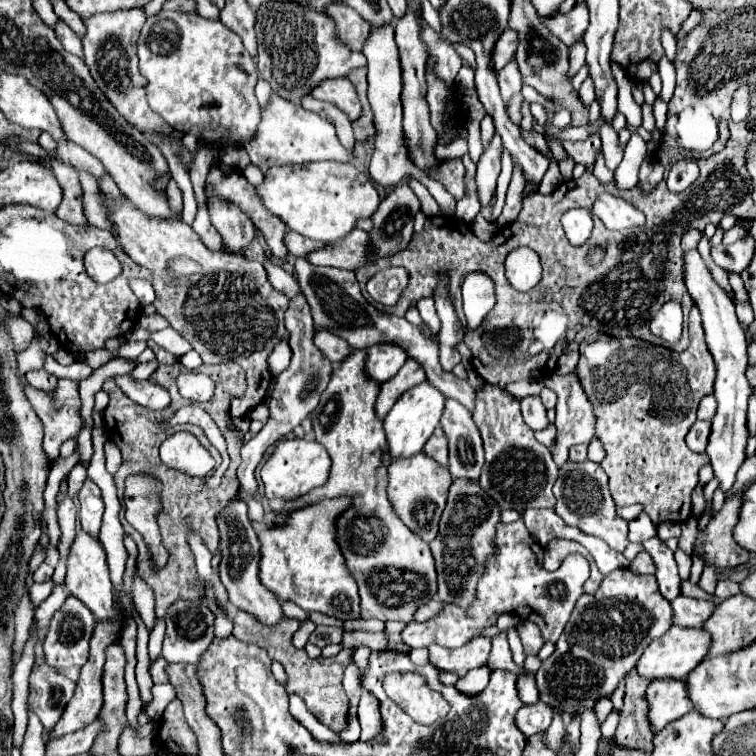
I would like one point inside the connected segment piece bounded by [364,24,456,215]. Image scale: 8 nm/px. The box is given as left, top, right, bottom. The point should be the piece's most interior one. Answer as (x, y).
(390, 163)

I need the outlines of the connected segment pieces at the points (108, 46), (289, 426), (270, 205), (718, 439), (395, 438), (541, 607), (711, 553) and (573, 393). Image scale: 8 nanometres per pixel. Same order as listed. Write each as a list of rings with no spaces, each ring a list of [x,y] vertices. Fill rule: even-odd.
[[[132,8],[132,10],[116,10],[112,14],[94,14],[90,18],[84,18],[86,34],[82,38],[84,44],[84,60],[90,68],[92,78],[96,80],[98,88],[104,90],[108,100],[116,106],[116,110],[138,130],[144,132],[168,132],[182,136],[180,132],[174,132],[156,112],[150,110],[146,102],[146,80],[138,72],[138,56],[136,56],[136,40],[140,34],[140,28],[144,24],[144,8]]]
[[[302,294],[294,296],[290,300],[290,308],[286,310],[286,330],[290,332],[290,348],[292,348],[292,362],[290,366],[278,374],[272,382],[270,394],[268,394],[268,404],[270,404],[270,418],[264,424],[264,428],[242,446],[242,464],[238,466],[238,480],[240,480],[240,492],[246,494],[258,494],[258,482],[254,478],[254,470],[260,464],[264,452],[274,446],[278,440],[282,440],[286,434],[290,434],[316,406],[320,400],[320,394],[326,390],[330,374],[332,374],[332,364],[324,360],[320,350],[312,342],[312,316],[308,302]]]
[[[314,162],[292,168],[272,168],[264,176],[258,194],[264,206],[282,218],[290,230],[324,244],[336,242],[336,238],[350,234],[358,220],[372,218],[380,204],[376,184],[356,166],[340,162]]]
[[[698,250],[684,252],[684,284],[700,308],[702,314],[702,324],[706,332],[706,344],[708,350],[714,356],[716,364],[716,380],[714,380],[714,396],[718,402],[716,414],[712,418],[712,432],[708,438],[706,454],[710,456],[710,464],[714,468],[714,476],[720,482],[718,488],[722,492],[732,490],[736,482],[736,472],[742,466],[746,458],[746,440],[748,440],[748,424],[746,424],[746,408],[748,408],[748,398],[752,396],[752,386],[746,380],[746,366],[748,366],[748,356],[746,356],[746,332],[742,324],[738,322],[734,314],[734,302],[726,296],[726,292],[712,280],[706,264],[702,262]]]
[[[424,380],[420,386],[414,386],[412,390],[406,390],[402,394],[402,398],[396,400],[396,404],[392,406],[392,410],[388,412],[388,416],[384,420],[388,452],[392,454],[392,458],[412,456],[424,448],[426,440],[430,438],[430,434],[434,432],[434,428],[440,422],[444,402],[446,402],[446,396],[440,394],[440,390],[436,390],[428,380]]]
[[[522,520],[512,524],[498,524],[496,526],[496,546],[498,554],[496,558],[486,566],[486,574],[478,582],[478,598],[472,604],[470,610],[462,610],[454,604],[446,604],[444,610],[426,620],[426,622],[412,622],[406,624],[402,630],[402,640],[412,648],[424,648],[430,644],[440,644],[444,648],[458,648],[466,644],[474,632],[480,628],[496,624],[496,618],[504,612],[516,612],[516,608],[528,604],[534,614],[542,616],[542,622],[536,622],[542,630],[542,636],[546,640],[558,640],[562,634],[568,618],[572,616],[572,610],[576,606],[576,600],[584,594],[582,586],[590,576],[588,560],[582,554],[570,554],[560,570],[546,572],[542,568],[542,556],[534,548],[534,540],[530,538],[526,526]]]
[[[748,484],[738,494],[726,500],[724,508],[718,514],[714,514],[714,518],[710,520],[706,534],[698,534],[698,540],[696,540],[696,552],[702,552],[706,558],[706,564],[714,564],[718,570],[740,566],[750,558],[748,550],[742,550],[742,546],[736,546],[736,540],[732,534],[736,526],[736,518],[740,516],[744,490],[748,490]]]
[[[576,372],[566,374],[566,376],[550,374],[544,380],[544,386],[548,386],[550,390],[554,390],[558,394],[556,422],[554,422],[556,428],[558,428],[558,438],[556,438],[556,444],[552,446],[552,456],[554,456],[554,462],[558,466],[562,466],[568,460],[568,448],[570,446],[584,444],[584,442],[590,442],[594,438],[594,432],[596,432],[596,416],[594,416],[592,404],[588,402],[588,398],[584,394],[584,388],[580,386],[580,378],[578,378]]]

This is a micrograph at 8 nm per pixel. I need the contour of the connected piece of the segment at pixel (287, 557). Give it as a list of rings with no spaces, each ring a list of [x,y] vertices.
[[[324,498],[294,510],[284,524],[264,526],[260,538],[260,580],[280,600],[290,600],[306,612],[322,612],[338,620],[360,618],[358,586],[344,566],[336,542],[336,518],[352,504],[352,498]]]

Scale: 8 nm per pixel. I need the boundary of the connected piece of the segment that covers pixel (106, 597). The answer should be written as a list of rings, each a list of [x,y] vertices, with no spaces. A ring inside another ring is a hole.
[[[78,532],[76,534],[76,540],[72,544],[72,550],[70,550],[70,558],[68,558],[68,572],[66,572],[66,586],[68,586],[68,592],[76,598],[80,598],[94,614],[94,618],[98,622],[106,622],[106,620],[118,620],[120,618],[120,612],[116,608],[116,602],[114,602],[114,588],[112,588],[112,582],[110,582],[110,576],[108,576],[108,566],[106,566],[106,552],[102,548],[102,544],[88,536],[86,532]]]

